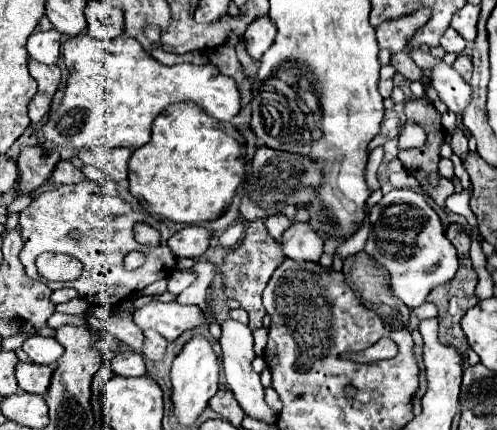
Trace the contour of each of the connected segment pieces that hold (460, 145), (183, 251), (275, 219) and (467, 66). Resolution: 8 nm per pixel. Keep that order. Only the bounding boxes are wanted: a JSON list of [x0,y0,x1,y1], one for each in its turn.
[[451,128,467,156],[171,226,211,258],[265,214,291,240],[453,54,471,82]]

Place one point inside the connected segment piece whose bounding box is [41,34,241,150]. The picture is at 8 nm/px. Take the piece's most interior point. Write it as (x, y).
(114, 91)

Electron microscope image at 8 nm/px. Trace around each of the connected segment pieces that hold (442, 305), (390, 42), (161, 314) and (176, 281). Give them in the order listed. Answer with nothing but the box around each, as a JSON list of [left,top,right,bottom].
[[427,280,479,360],[377,8,431,52],[133,300,215,342],[169,270,195,292]]

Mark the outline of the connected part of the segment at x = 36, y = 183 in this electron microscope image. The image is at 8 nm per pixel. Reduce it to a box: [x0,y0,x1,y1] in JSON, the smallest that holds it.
[17,146,61,192]

